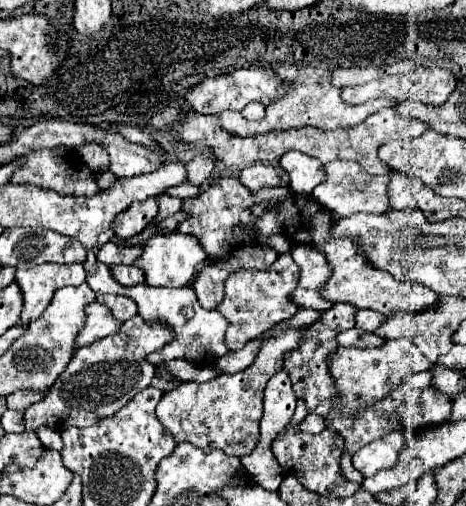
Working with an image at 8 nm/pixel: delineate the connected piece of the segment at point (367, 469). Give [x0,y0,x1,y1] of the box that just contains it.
[353,431,405,477]

